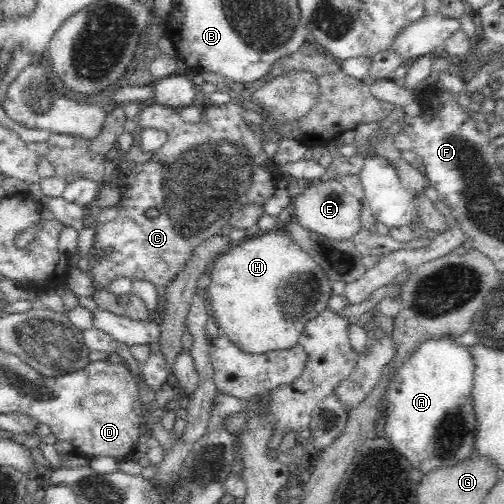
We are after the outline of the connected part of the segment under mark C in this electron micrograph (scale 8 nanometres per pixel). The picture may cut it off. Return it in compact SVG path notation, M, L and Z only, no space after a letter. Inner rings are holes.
M293 70L258 86L250 94L250 99L269 115L262 117L263 122L260 124L263 138L249 130L248 123L244 121L243 105L232 100L224 104L209 106L201 113L201 120L196 124L184 122L175 108L153 101L142 105L138 115L133 118L136 124L132 133L134 143L120 168L118 182L122 194L119 203L120 211L115 219L94 228L92 261L88 270L92 284L98 289L105 288L119 277L126 277L132 282L137 280L154 282L158 292L158 314L164 314L166 286L174 276L178 275L178 272L182 271L194 249L203 240L217 235L220 228L228 224L230 216L246 204L265 207L266 202L273 196L283 174L279 172L278 164L272 158L267 157L263 147L266 143L279 143L284 139L280 133L280 126L302 119L317 105L319 94L320 83L315 74L293 72ZM147 128L156 128L168 133L167 142L153 154L143 154L140 148L141 132ZM149 209L156 209L158 215L147 216Z

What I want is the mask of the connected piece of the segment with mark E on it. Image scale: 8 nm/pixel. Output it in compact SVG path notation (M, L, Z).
M328 178L327 181L317 180L303 184L302 193L293 199L290 211L304 228L310 228L334 240L348 240L362 224L360 208L362 208L360 200L348 193L340 182Z

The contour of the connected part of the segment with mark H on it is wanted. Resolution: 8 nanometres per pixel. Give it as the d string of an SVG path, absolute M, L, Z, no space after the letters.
M278 228L229 246L209 272L208 292L219 331L252 354L292 348L304 324L326 310L332 294L333 281L288 233Z

